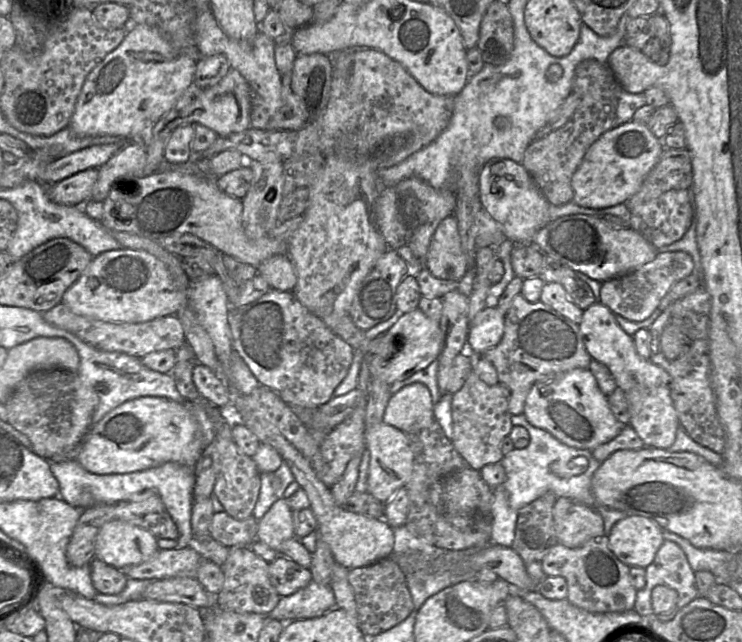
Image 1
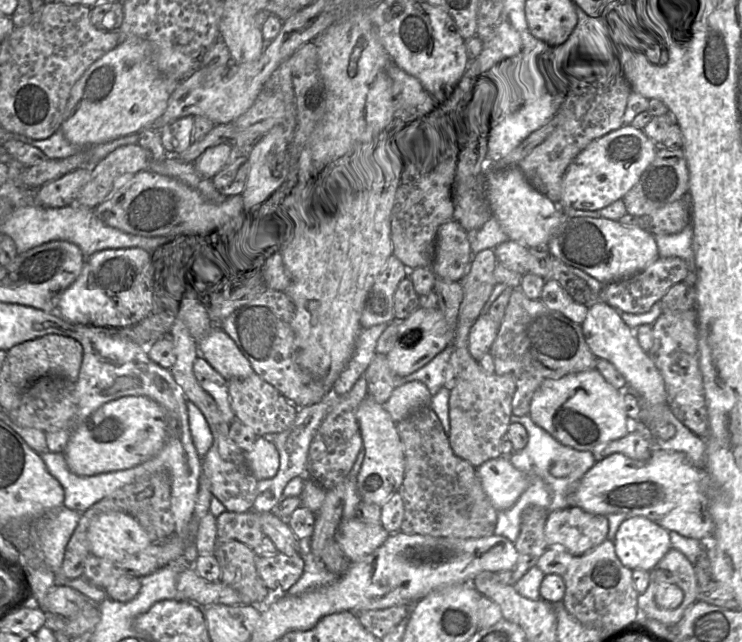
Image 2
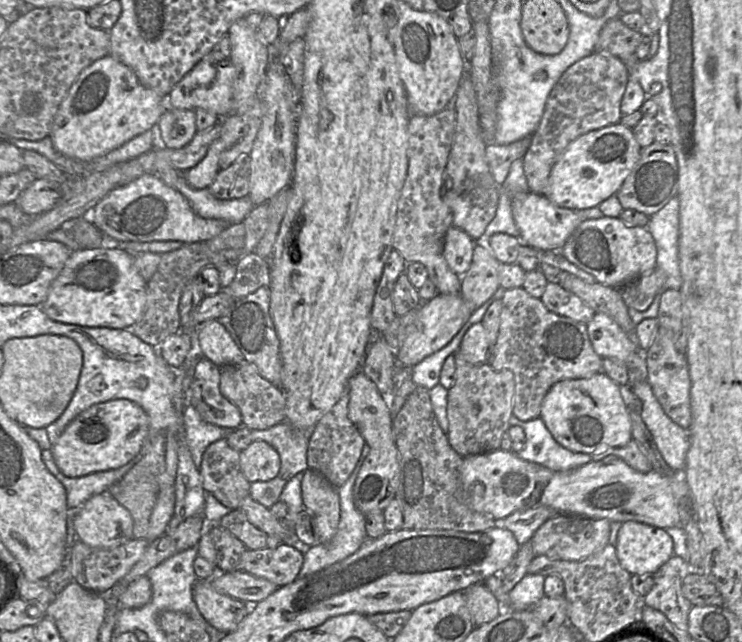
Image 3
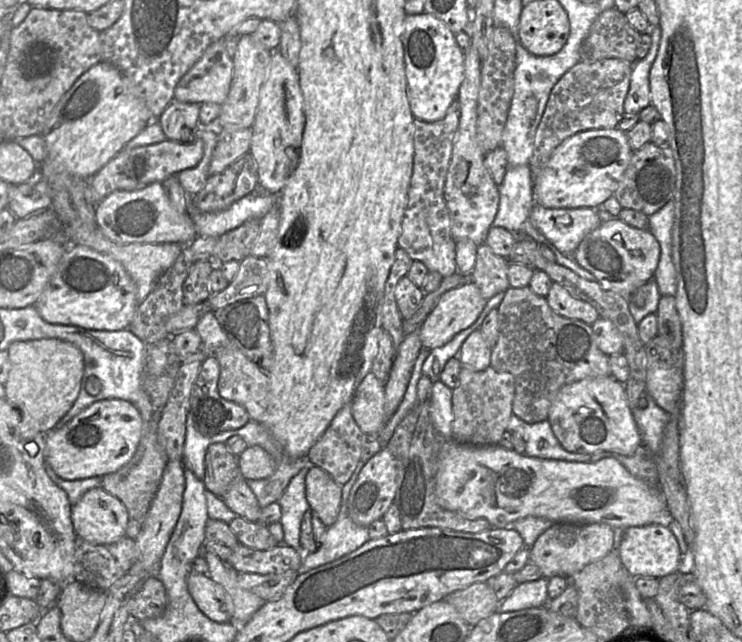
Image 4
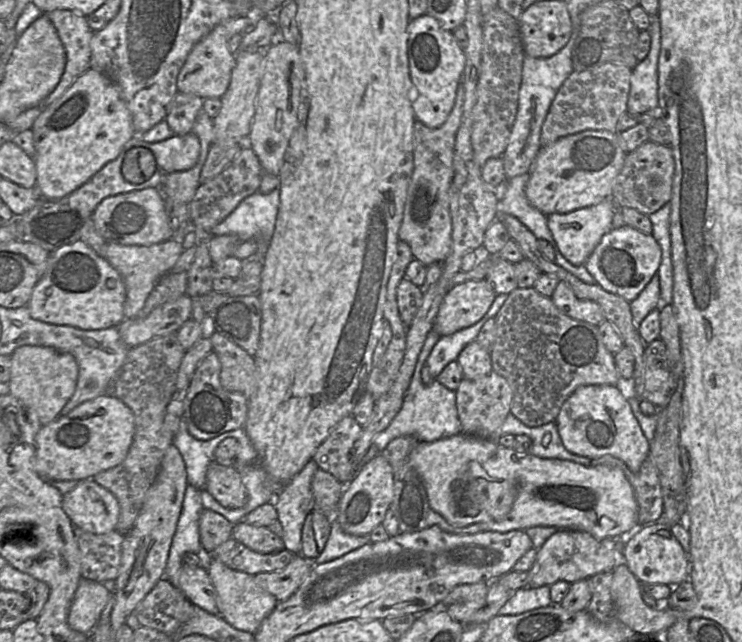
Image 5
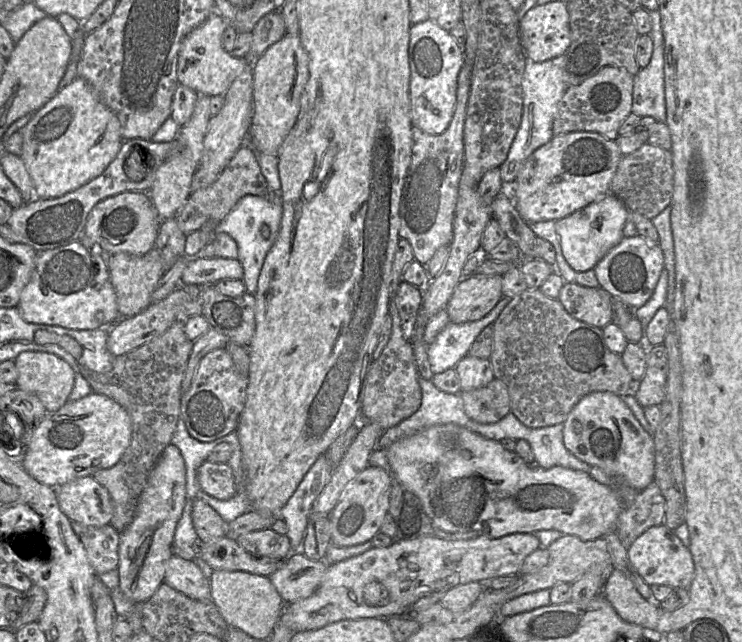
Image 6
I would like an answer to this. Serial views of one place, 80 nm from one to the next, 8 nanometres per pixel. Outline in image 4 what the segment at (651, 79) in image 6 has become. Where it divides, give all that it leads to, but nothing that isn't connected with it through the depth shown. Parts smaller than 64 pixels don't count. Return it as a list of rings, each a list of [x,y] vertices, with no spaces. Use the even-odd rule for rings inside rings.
[[[659,25],[650,26],[647,32],[651,35],[651,45],[646,56],[632,66],[629,90],[624,101],[624,113],[639,113],[651,104],[649,73],[659,49],[661,29]]]

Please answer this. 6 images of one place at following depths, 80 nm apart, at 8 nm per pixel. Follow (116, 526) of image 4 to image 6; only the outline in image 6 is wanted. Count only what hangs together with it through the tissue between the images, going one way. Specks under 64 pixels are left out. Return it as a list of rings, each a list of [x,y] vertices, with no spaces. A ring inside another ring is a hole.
[[[93,476],[54,489],[61,511],[71,522],[92,527],[110,524],[113,513],[110,495]]]

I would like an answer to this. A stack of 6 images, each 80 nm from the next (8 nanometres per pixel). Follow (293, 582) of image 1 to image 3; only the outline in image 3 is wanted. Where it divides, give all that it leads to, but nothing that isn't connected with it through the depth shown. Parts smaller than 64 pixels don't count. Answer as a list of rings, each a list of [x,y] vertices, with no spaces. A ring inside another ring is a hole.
[[[280,543],[273,549],[265,547],[245,550],[240,561],[240,571],[282,587],[298,578],[303,559],[303,553],[299,549]]]

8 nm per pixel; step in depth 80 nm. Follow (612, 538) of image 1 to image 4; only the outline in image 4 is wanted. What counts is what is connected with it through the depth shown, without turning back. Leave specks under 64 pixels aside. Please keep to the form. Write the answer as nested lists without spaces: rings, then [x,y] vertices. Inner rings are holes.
[[[649,524],[632,526],[624,530],[618,555],[623,566],[634,577],[661,578],[680,568],[682,554],[676,537],[668,526]]]

